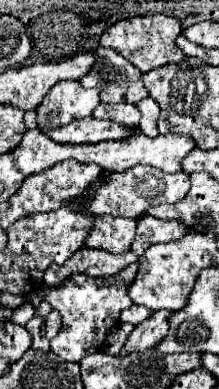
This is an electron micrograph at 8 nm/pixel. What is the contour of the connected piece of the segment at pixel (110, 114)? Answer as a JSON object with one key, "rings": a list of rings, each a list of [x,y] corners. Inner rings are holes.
{"rings":[[[119,102],[119,104],[99,104],[93,112],[93,117],[97,119],[115,120],[120,124],[125,124],[129,128],[138,128],[139,110],[135,104],[127,104],[127,102]]]}

